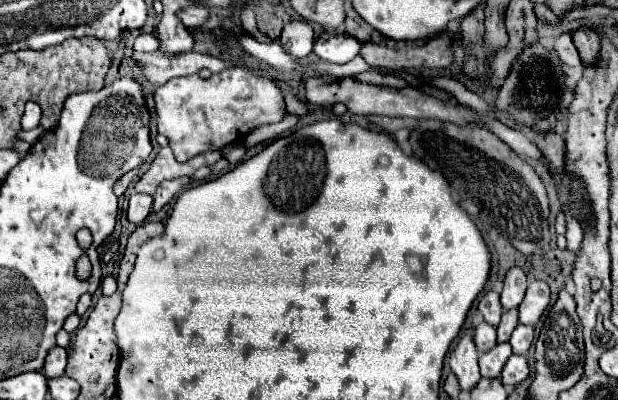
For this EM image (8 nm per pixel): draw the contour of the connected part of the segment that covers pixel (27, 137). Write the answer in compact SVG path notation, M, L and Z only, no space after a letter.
M39 126L36 129L30 131L20 130L20 132L18 133L18 138L26 141L30 145L33 145L38 142L41 139L42 134L44 136L45 133L46 130L42 128L42 126Z

